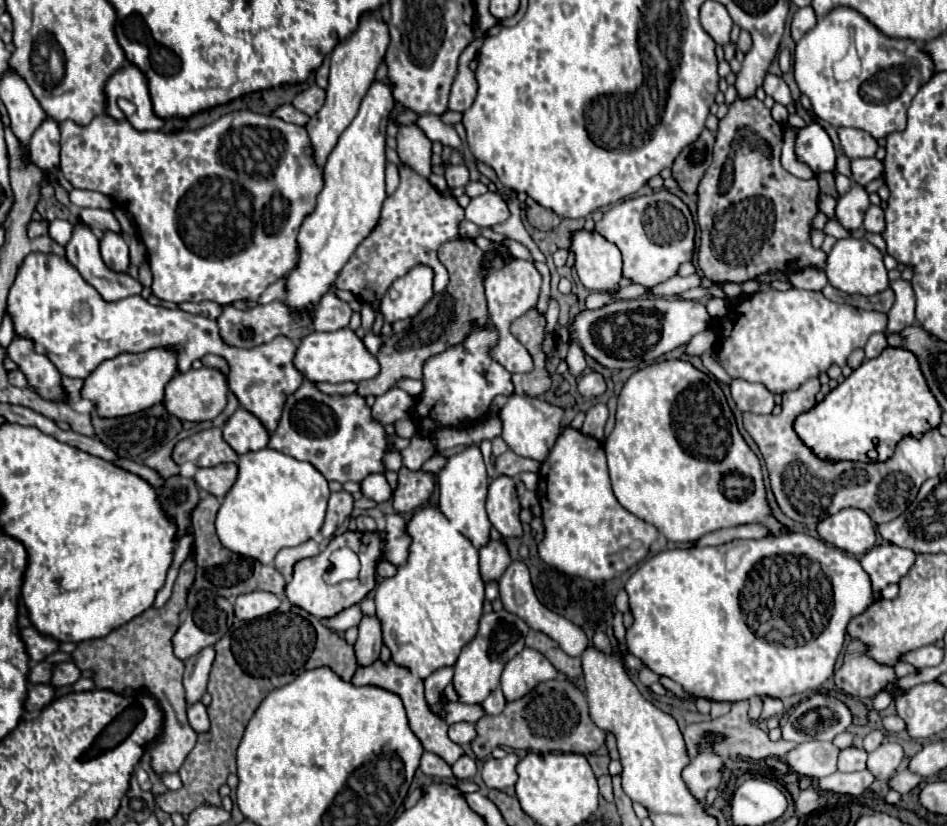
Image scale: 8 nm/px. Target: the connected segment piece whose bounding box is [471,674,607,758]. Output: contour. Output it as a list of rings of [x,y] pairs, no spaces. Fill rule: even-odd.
[[[559,674],[553,680],[537,684],[523,698],[507,702],[501,714],[483,716],[477,722],[477,738],[471,742],[471,746],[477,758],[487,758],[493,748],[513,748],[537,754],[553,754],[553,752],[593,754],[601,746],[605,746],[605,736],[607,732],[597,728],[589,718],[585,694],[573,680]]]

